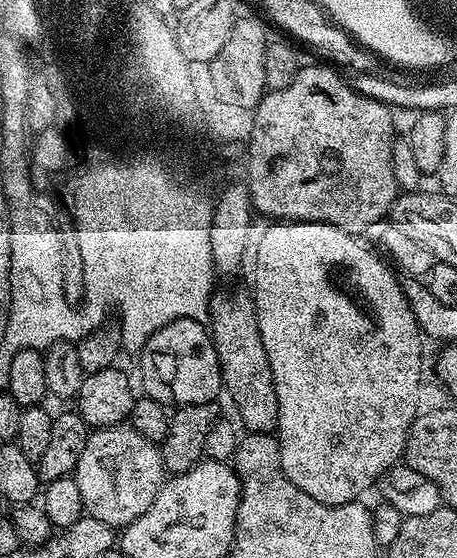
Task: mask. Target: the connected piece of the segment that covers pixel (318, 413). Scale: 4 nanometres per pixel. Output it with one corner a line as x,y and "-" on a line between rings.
272,221
267,224
269,227
265,229
260,235
260,244
254,247
254,255
256,251
256,268
252,271
252,287
250,286
250,294
252,297
252,304
256,306
256,320
258,321
258,333
262,333
262,345
266,349
266,361
270,361
270,373
272,374
272,384
276,390
278,397
278,425
276,431
280,441
280,464
284,470
284,475
294,485
298,485
302,489
302,493
310,493
310,497
314,497
314,501
322,501
331,507
336,506
337,503
350,503
361,498
360,494
367,489
368,486
375,484
380,476
384,475
401,462
401,459
396,456
396,451
404,454
404,446
408,440
408,431
412,428
412,423
416,420
420,407
420,378
424,375
424,347
420,344
422,340
422,332
418,321
414,317
412,307
408,303
408,298
404,295
404,289
401,280
395,279
392,276
393,268
387,262
383,263
370,248
364,243
359,243
361,240
355,235
351,235
349,231
338,229
329,223
294,223
291,221

